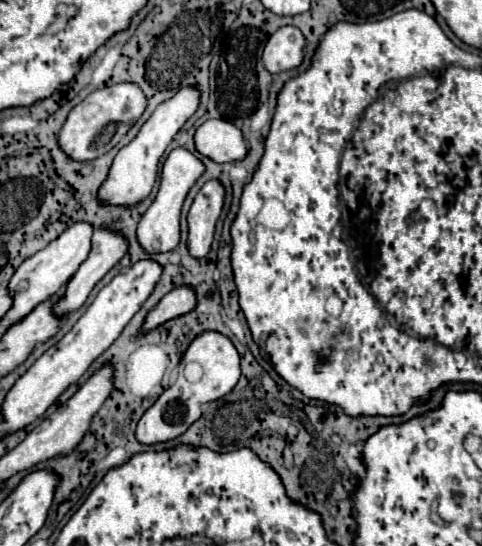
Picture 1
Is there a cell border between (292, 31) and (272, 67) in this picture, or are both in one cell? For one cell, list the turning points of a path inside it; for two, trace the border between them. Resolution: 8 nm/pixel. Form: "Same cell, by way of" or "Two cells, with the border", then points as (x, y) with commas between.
Same cell, by way of (282, 47)

